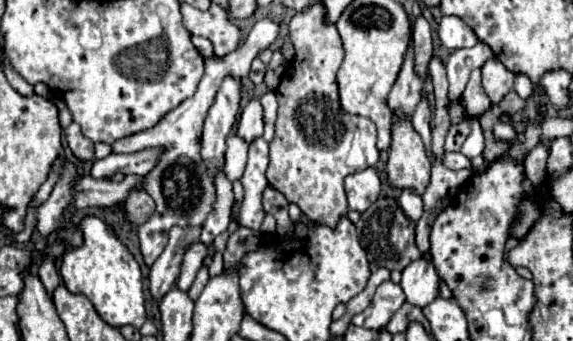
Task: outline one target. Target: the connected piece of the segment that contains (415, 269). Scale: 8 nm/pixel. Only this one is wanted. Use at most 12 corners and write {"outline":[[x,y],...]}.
{"outline":[[429,260],[403,270],[401,288],[413,306],[439,294],[439,276]]}

